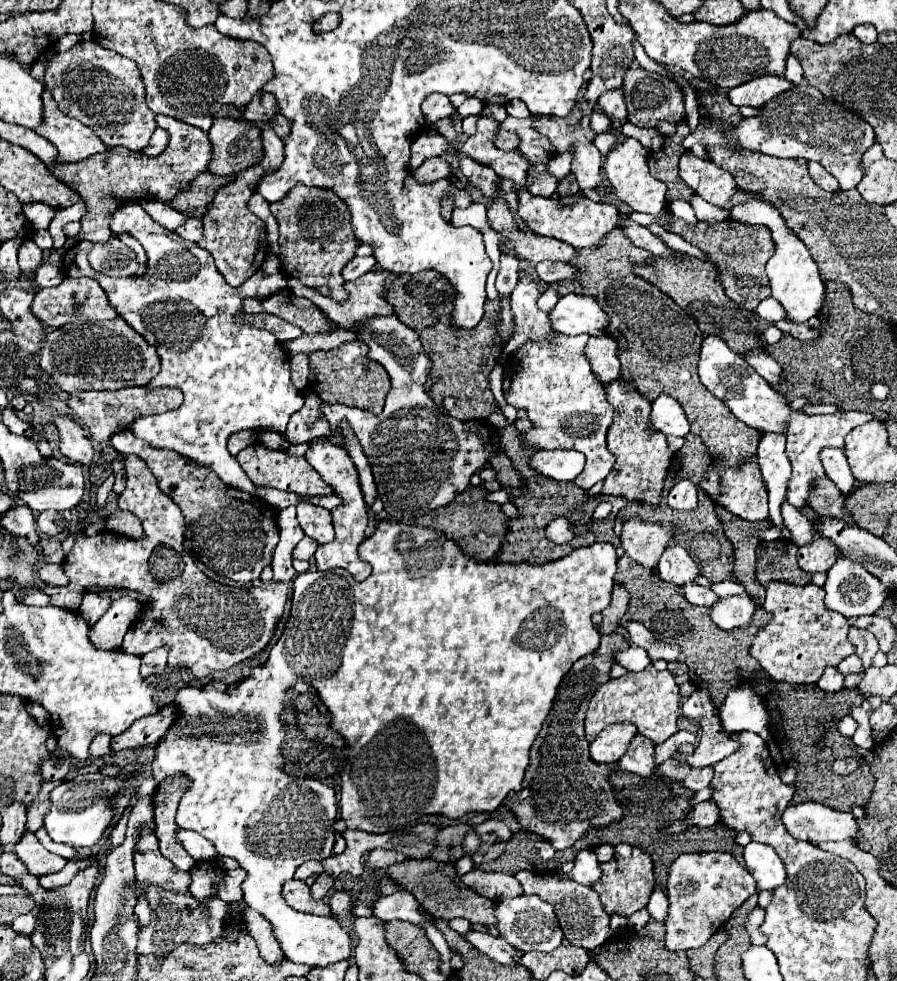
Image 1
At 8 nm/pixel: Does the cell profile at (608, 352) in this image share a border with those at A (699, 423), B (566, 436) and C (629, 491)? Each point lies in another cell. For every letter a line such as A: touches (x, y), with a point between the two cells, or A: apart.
A: touches (616, 352)
B: touches (590, 364)
C: touches (612, 380)

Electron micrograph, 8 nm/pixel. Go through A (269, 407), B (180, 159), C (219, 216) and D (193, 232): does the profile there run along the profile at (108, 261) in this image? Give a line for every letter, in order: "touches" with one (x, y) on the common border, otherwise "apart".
A: touches (104, 272)
B: touches (103, 242)
C: apart
D: apart

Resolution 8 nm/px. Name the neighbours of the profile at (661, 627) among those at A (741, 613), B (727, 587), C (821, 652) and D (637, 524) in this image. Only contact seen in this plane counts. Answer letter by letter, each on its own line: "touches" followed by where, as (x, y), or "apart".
A: touches (732, 628)
B: apart
C: touches (753, 641)
D: touches (639, 562)

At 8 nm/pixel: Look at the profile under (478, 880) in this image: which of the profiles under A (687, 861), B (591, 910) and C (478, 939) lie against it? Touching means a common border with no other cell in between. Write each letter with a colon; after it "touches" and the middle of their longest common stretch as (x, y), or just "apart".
A: apart
B: touches (519, 883)
C: apart

